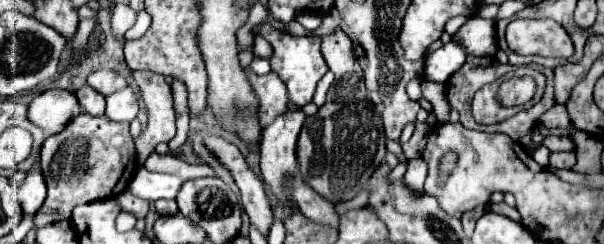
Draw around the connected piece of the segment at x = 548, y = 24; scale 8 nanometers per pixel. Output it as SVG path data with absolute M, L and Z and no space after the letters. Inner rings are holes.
M515 19L507 25L507 45L517 55L571 57L573 41L553 19Z

